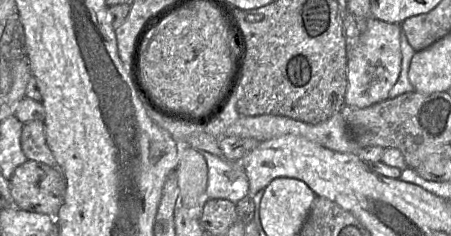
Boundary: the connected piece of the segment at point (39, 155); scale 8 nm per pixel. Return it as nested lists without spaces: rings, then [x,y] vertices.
[[[35,120],[23,124],[20,142],[22,151],[29,160],[44,163],[63,175],[62,168],[47,145],[42,121]]]

